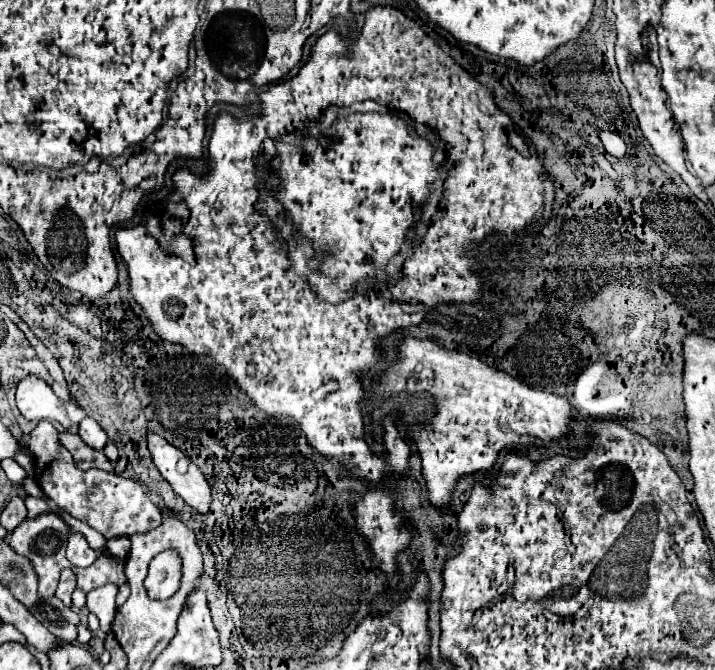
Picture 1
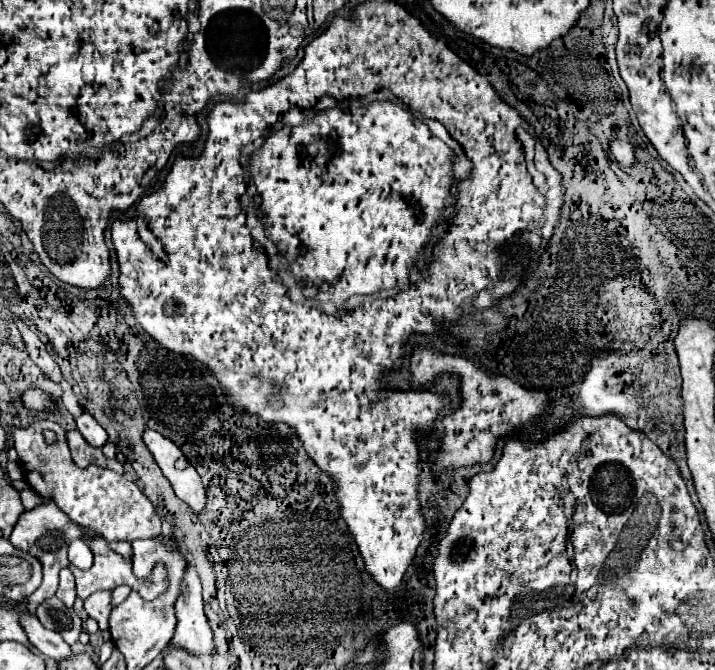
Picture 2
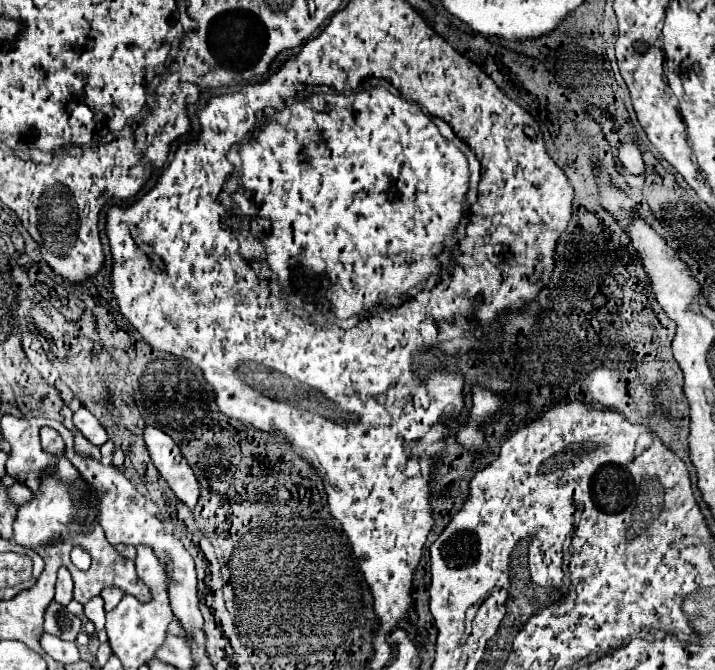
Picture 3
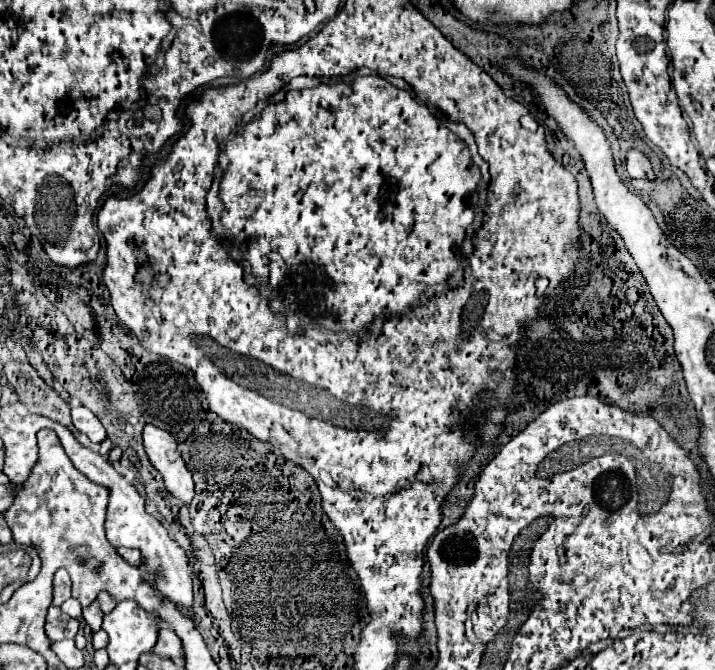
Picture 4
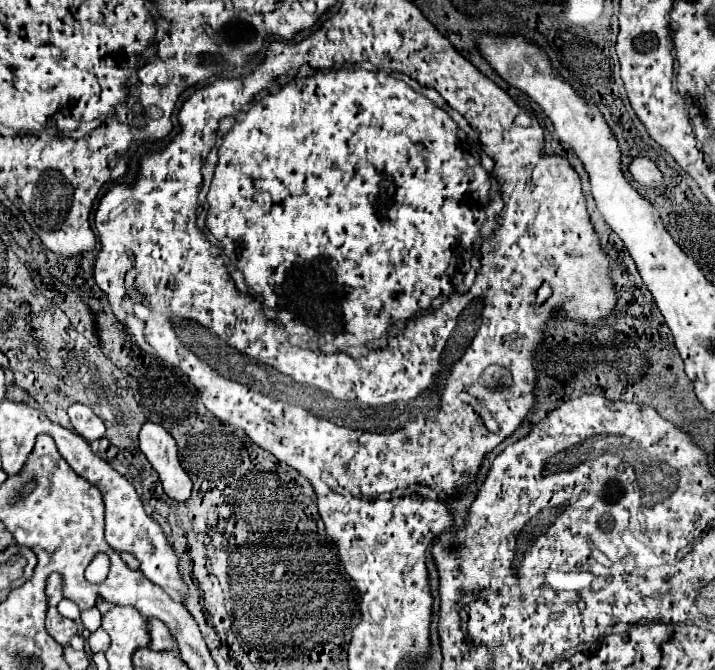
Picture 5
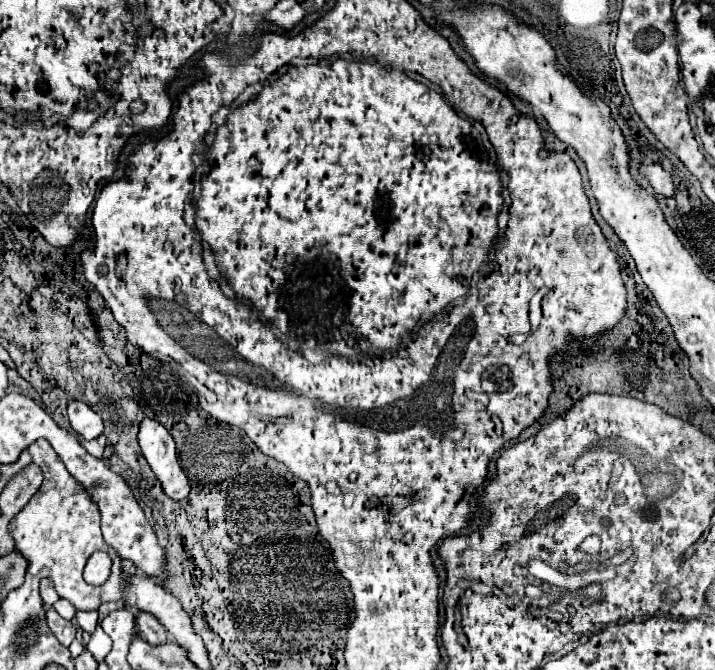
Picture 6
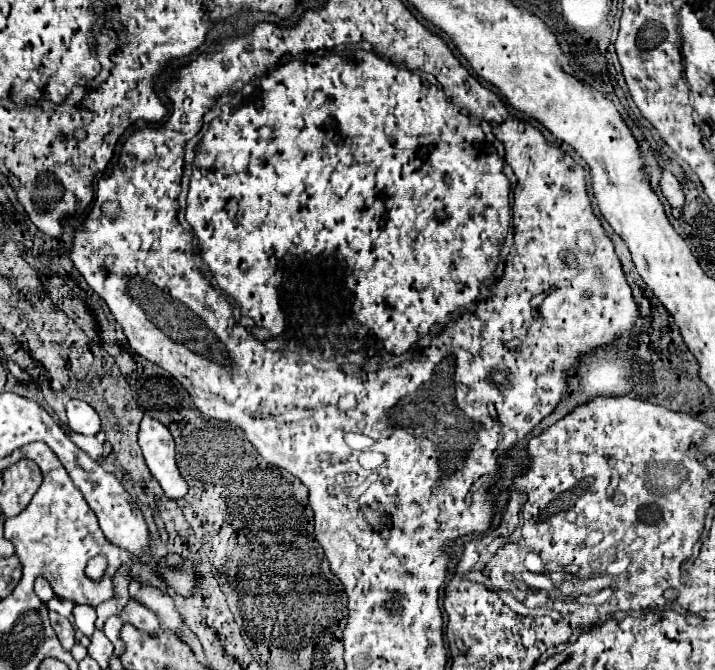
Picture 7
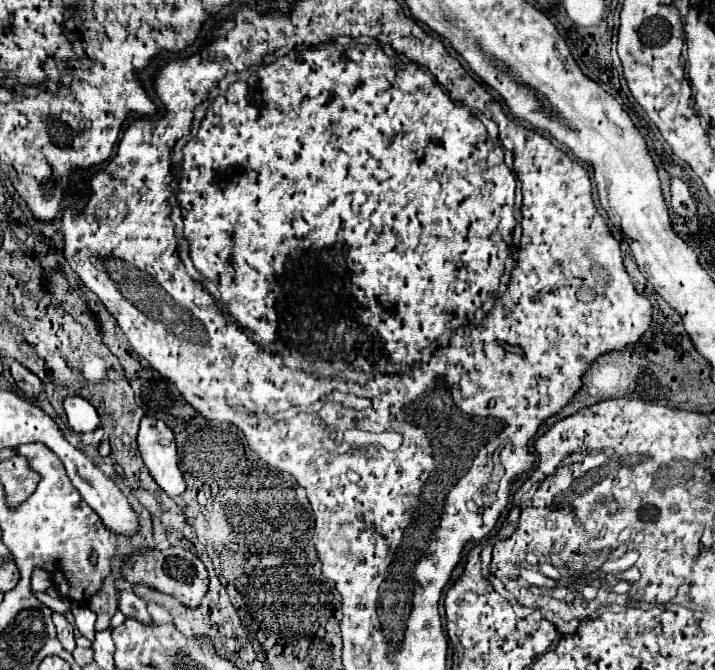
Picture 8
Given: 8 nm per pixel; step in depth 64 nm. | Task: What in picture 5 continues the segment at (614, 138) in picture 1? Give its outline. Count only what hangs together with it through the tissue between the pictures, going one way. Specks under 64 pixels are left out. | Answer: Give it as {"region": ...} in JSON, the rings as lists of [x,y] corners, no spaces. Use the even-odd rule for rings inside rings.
{"region":[[[636,156],[632,158],[630,166],[628,166],[630,176],[644,184],[644,186],[654,186],[654,188],[664,188],[664,180],[662,180],[662,172],[656,168],[656,164],[650,158],[644,156]]]}

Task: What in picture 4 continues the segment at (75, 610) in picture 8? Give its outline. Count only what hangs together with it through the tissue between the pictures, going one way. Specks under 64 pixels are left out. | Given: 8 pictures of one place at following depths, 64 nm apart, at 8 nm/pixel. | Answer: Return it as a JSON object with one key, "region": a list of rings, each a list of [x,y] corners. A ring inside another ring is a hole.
{"region":[[[94,600],[88,608],[84,608],[84,612],[82,612],[82,616],[84,616],[84,620],[86,620],[86,624],[94,630],[94,632],[98,632],[100,630],[100,626],[102,626],[102,618],[104,618],[104,614],[102,614],[102,610],[100,610],[100,604]]]}

